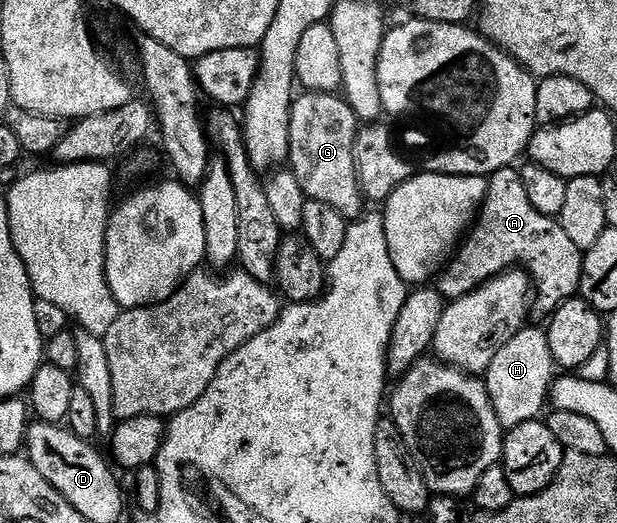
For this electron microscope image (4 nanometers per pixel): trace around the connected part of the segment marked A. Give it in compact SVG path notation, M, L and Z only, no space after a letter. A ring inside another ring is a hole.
M511 166L489 177L486 200L478 209L478 215L468 235L461 241L456 254L450 257L445 267L438 273L436 289L444 301L458 300L479 288L481 284L487 284L493 276L519 268L529 276L533 291L536 293L532 300L533 311L553 314L565 300L573 300L579 295L582 286L583 255L583 249L578 248L568 238L568 234L564 234L561 223L555 217L540 214L540 210L532 207L532 202L528 202L528 194L524 191L521 171Z

